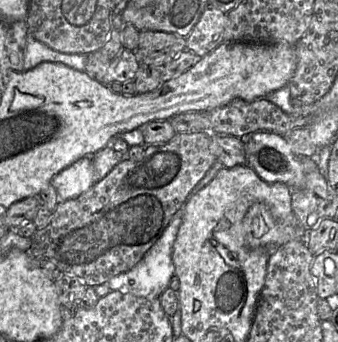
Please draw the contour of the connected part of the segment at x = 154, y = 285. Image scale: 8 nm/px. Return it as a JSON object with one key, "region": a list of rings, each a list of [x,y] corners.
{"region":[[[183,206],[174,214],[161,236],[134,267],[112,277],[106,282],[110,290],[131,293],[138,297],[159,298],[161,293],[168,287],[169,280],[174,274],[172,248],[182,222],[182,216]]]}

